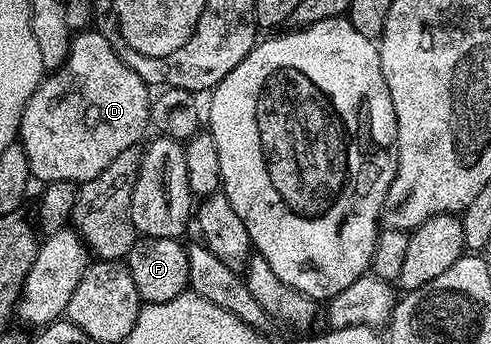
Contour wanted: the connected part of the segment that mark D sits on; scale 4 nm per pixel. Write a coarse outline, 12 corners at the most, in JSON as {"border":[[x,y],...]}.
{"border":[[73,34],[18,137],[42,183],[96,179],[151,124],[151,90]]}

